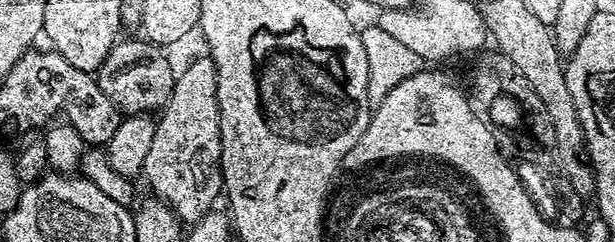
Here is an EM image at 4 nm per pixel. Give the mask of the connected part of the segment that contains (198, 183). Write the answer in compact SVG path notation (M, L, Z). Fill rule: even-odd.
M207 56L196 58L184 71L182 69L179 71L170 100L167 106L163 107L161 114L164 115L158 118L156 131L154 132L154 144L150 144L150 153L146 156L146 164L144 165L142 174L145 179L148 177L148 182L152 185L151 193L159 198L161 202L168 205L168 209L180 219L181 223L195 224L202 221L205 214L213 209L212 201L218 196L221 197L224 189L224 177L220 171L220 101L218 100L218 84L216 83L216 66L213 64L211 58Z

